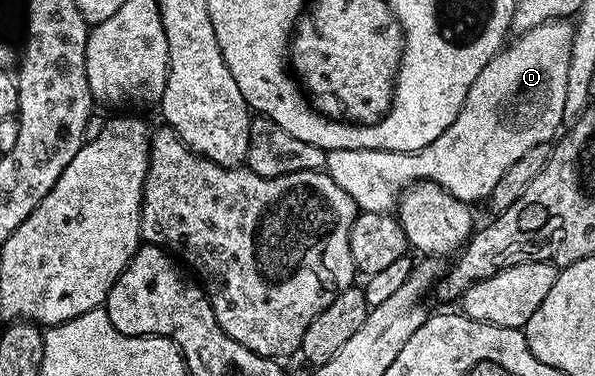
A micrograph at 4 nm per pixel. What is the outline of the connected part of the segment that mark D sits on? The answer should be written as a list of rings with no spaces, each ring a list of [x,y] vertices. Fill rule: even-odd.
[[[566,20],[545,22],[517,35],[498,51],[498,55],[486,65],[484,72],[476,76],[456,120],[452,120],[452,124],[448,124],[448,128],[444,128],[444,132],[440,132],[440,136],[432,140],[432,144],[412,152],[356,148],[328,150],[326,173],[332,176],[332,180],[336,180],[336,184],[340,184],[340,188],[344,188],[344,192],[348,192],[348,196],[352,196],[359,211],[380,214],[393,211],[402,191],[414,182],[435,182],[437,186],[456,196],[456,200],[471,204],[477,204],[481,198],[482,201],[489,199],[492,188],[496,188],[500,176],[508,172],[511,164],[516,164],[516,160],[520,160],[524,152],[536,148],[536,144],[553,143],[556,135],[563,129],[564,96],[568,96],[568,62],[572,60],[573,40],[574,27]]]

